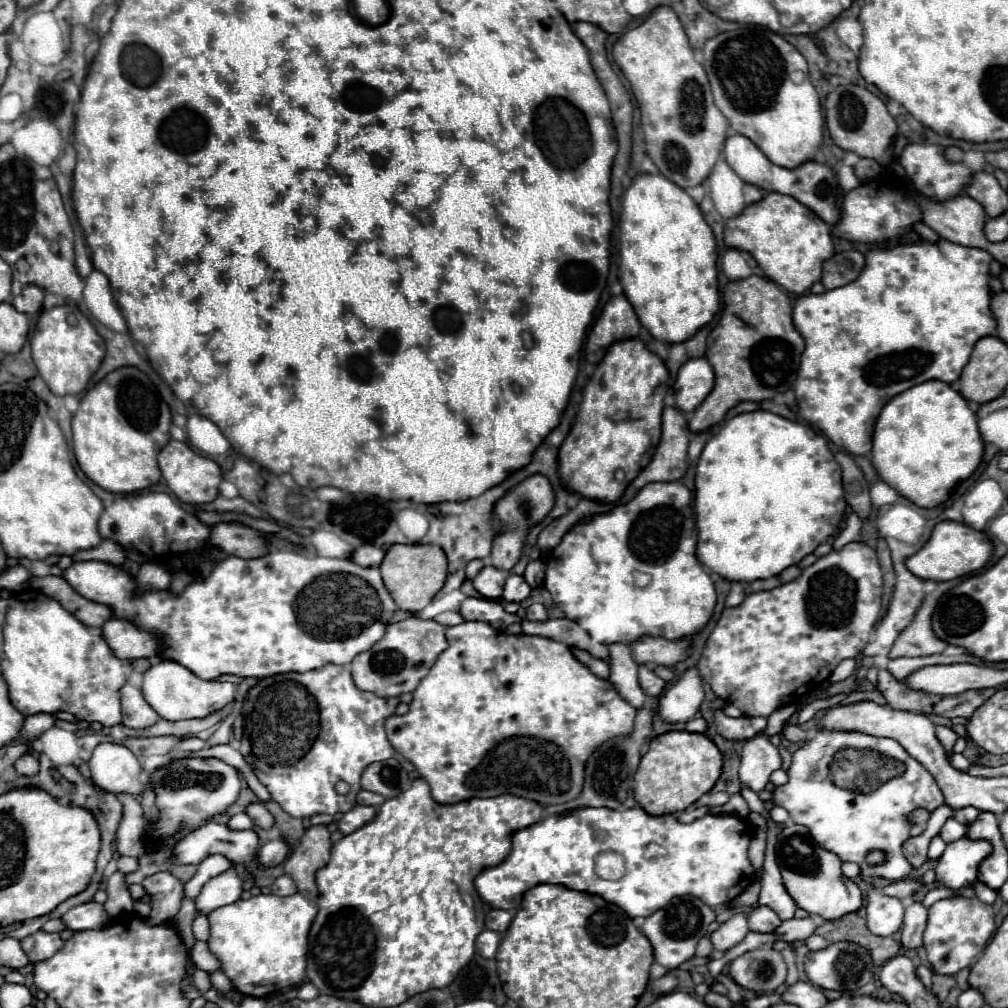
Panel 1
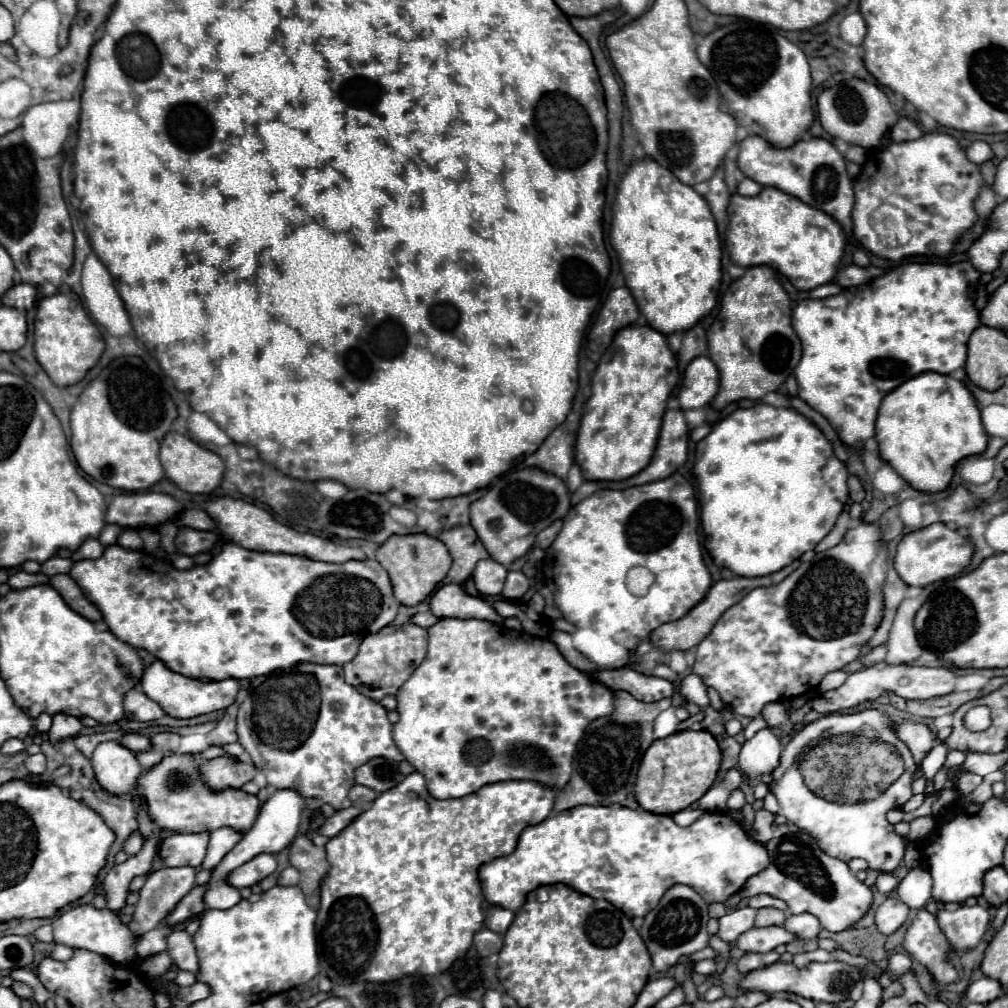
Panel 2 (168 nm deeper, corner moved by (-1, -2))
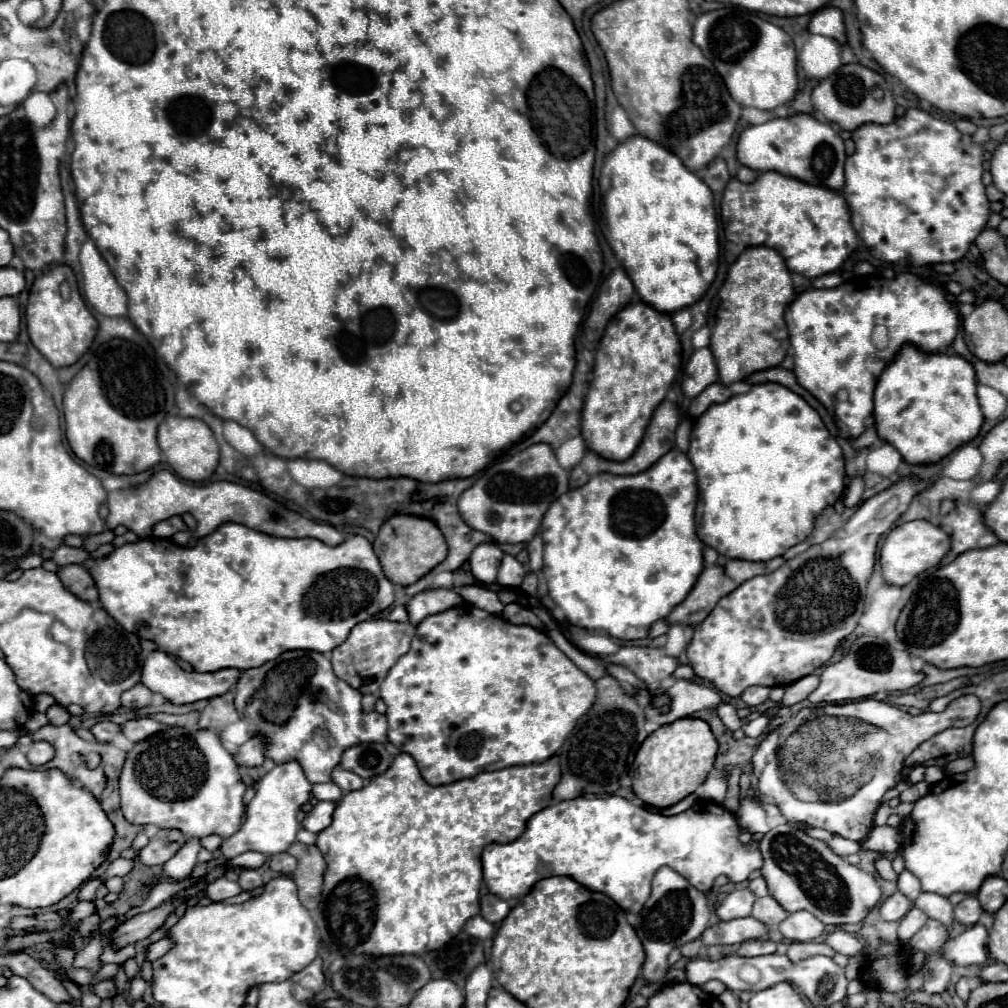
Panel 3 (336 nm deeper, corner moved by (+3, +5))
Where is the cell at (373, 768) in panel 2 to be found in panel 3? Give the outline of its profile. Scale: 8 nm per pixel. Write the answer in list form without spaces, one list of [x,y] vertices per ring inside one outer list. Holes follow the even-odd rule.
[[[359,743],[343,751],[341,767],[357,773],[363,779],[373,779],[385,773],[393,757],[387,753],[383,743]]]

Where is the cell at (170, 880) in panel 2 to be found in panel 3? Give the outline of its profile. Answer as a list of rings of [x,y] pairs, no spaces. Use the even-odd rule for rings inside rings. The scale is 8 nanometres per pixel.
[[[191,837],[181,845],[181,849],[163,865],[163,873],[173,879],[187,879],[197,863],[197,853],[201,849],[201,841]]]

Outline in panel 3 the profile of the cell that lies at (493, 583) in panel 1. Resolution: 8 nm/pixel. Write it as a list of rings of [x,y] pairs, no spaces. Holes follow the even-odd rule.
[[[481,543],[477,545],[477,549],[473,549],[469,557],[471,573],[479,583],[491,585],[497,579],[497,569],[501,565],[501,559],[503,559],[503,551],[499,549],[497,543]]]

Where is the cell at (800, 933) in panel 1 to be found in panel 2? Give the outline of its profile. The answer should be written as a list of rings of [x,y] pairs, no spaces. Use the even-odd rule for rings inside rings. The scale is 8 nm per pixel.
[[[769,926],[769,928],[751,928],[739,936],[737,948],[743,952],[769,952],[779,944],[789,944],[797,940],[797,936],[783,926]]]

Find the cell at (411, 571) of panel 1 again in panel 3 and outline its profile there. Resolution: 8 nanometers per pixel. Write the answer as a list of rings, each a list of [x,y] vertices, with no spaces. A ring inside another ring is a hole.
[[[393,515],[389,517],[375,541],[373,541],[375,553],[383,565],[385,577],[397,585],[411,585],[429,571],[433,571],[445,557],[447,557],[447,545],[443,533],[433,525],[433,521],[417,515]]]

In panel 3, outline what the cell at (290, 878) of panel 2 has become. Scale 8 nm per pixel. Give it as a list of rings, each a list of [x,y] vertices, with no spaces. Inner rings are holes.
[[[277,853],[277,855],[273,855],[273,857],[269,859],[269,867],[271,867],[273,871],[277,871],[277,873],[289,875],[289,873],[295,871],[297,859],[295,859],[293,855],[289,855],[289,853]]]

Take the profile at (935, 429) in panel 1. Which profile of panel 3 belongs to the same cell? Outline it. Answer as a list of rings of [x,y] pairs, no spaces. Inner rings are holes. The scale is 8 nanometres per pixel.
[[[905,345],[885,367],[875,389],[875,427],[907,463],[935,463],[959,445],[971,441],[983,423],[977,403],[977,379],[969,361],[949,353],[923,353]]]

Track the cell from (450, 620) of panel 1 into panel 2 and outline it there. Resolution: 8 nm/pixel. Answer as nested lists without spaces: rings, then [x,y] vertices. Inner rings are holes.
[[[425,612],[425,614],[415,614],[413,618],[411,618],[411,622],[413,624],[417,624],[417,626],[423,626],[423,628],[429,628],[429,626],[433,626],[433,624],[437,624],[437,616],[433,616],[433,612]]]

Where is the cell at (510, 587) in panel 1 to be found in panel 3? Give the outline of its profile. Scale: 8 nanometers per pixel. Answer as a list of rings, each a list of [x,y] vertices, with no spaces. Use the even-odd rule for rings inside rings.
[[[505,555],[501,561],[501,567],[499,567],[499,573],[497,573],[497,583],[501,587],[515,589],[521,585],[525,575],[527,575],[527,569],[513,555]]]

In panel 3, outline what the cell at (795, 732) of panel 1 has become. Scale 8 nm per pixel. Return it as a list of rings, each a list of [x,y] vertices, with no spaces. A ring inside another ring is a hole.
[[[753,685],[749,689],[745,689],[745,693],[741,693],[741,699],[747,703],[747,705],[761,705],[769,699],[769,687],[761,687],[761,685]]]

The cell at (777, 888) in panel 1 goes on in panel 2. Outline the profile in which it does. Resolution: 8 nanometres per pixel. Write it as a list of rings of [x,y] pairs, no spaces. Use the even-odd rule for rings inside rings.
[[[757,894],[757,896],[749,898],[749,906],[751,906],[751,908],[763,908],[763,906],[771,906],[771,908],[781,908],[783,912],[787,912],[787,910],[789,910],[789,906],[787,906],[783,900],[775,898],[775,896],[769,896],[769,894]]]

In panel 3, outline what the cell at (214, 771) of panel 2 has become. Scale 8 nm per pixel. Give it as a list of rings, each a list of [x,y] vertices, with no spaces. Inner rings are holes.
[[[253,735],[247,743],[243,743],[239,747],[239,753],[235,759],[239,765],[245,765],[245,767],[263,765],[263,761],[265,761],[265,737]]]

